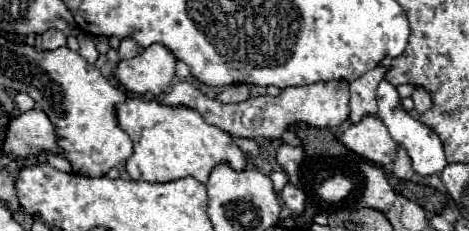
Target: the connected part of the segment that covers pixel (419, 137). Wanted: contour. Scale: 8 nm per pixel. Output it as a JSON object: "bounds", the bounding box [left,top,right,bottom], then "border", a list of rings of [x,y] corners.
{"bounds":[377,80,447,176],"border":[[[381,80],[377,86],[377,106],[379,106],[379,110],[377,110],[379,118],[385,122],[391,136],[409,152],[409,156],[413,160],[413,170],[417,174],[421,174],[421,176],[439,174],[447,166],[443,144],[441,144],[437,132],[427,128],[427,124],[423,124],[419,118],[413,118],[407,110],[401,108],[401,96],[399,96],[397,88],[387,80]]]}

